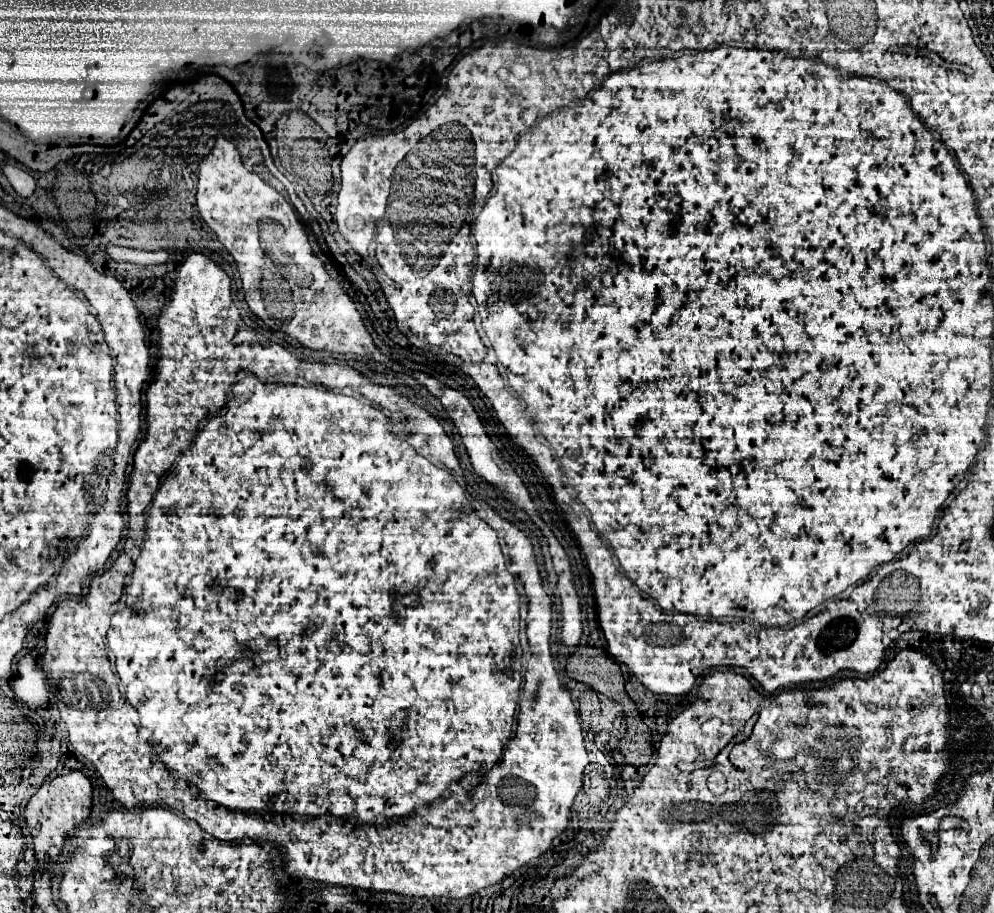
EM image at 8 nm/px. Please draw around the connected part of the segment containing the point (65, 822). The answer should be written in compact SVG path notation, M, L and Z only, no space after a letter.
M79 770L69 772L65 776L57 776L37 790L37 794L29 800L29 804L25 808L27 826L29 826L31 836L33 836L37 860L49 860L49 862L57 860L57 856L61 854L63 842L65 842L67 834L73 830L73 826L77 826L89 818L91 796L93 796L91 782Z

